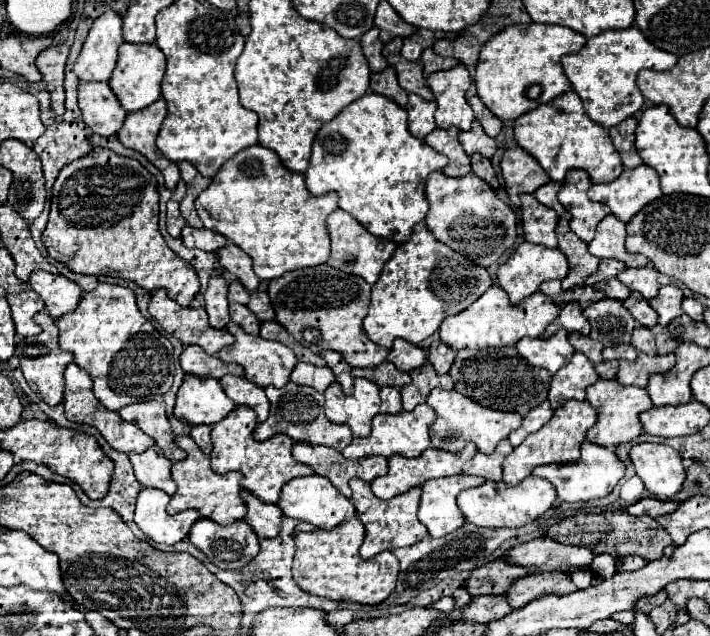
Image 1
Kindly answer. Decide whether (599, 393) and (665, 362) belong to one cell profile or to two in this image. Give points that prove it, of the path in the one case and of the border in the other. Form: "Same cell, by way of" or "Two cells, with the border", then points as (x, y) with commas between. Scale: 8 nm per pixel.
Two cells, with the border (616, 378), (617, 381), (619, 381), (619, 383), (622, 383), (626, 386), (637, 386), (646, 388)

